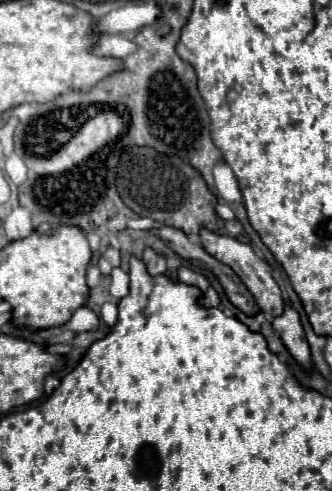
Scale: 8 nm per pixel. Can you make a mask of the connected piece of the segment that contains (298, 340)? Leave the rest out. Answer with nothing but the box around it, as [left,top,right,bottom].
[273,305,313,369]

